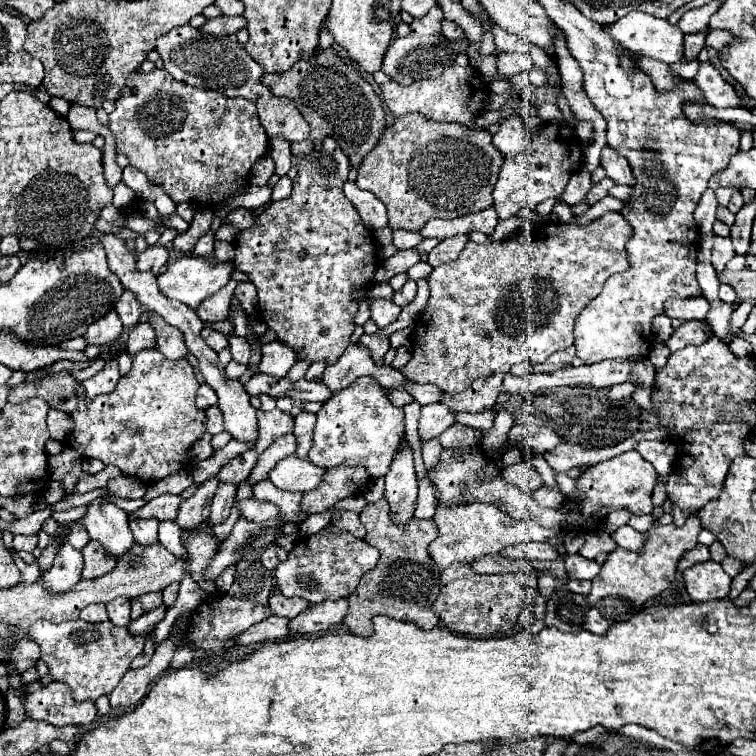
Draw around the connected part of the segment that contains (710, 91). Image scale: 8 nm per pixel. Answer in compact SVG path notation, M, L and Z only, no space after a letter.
M703 62L699 66L699 72L693 78L693 82L701 88L707 102L715 108L737 108L741 104L735 88L729 82L725 82L709 62Z

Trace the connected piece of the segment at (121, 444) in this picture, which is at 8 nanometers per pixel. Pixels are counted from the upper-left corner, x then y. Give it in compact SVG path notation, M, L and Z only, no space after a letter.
M141 350L133 356L131 372L111 394L99 394L87 402L83 384L75 388L79 404L69 414L75 428L67 442L81 456L115 464L127 476L153 484L187 468L187 450L205 432L205 412L195 408L197 388L199 382L187 360L167 360L159 350Z

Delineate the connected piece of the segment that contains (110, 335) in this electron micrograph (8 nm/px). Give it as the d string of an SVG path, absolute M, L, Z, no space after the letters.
M113 310L107 316L95 320L95 324L91 324L91 328L87 328L85 340L87 340L87 344L97 344L97 346L107 348L107 346L115 344L121 330L123 330L123 324L121 324L117 312Z

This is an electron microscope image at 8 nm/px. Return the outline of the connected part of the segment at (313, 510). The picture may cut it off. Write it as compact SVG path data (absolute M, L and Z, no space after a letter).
M365 466L327 468L321 484L315 490L309 490L303 494L299 508L303 514L309 514L309 516L327 512L339 500L353 494L363 494L367 490L369 480L371 476L367 474Z

